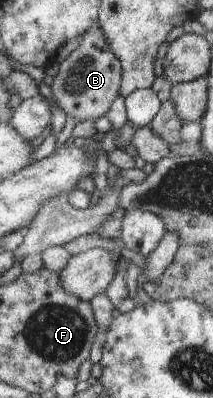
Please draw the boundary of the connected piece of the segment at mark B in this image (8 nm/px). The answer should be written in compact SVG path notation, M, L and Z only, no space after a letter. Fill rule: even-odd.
M96 24L85 30L84 36L78 38L78 47L52 67L52 84L50 92L56 106L68 117L95 121L109 110L112 100L119 95L121 82L121 64L110 48L108 42L102 40L101 28Z

